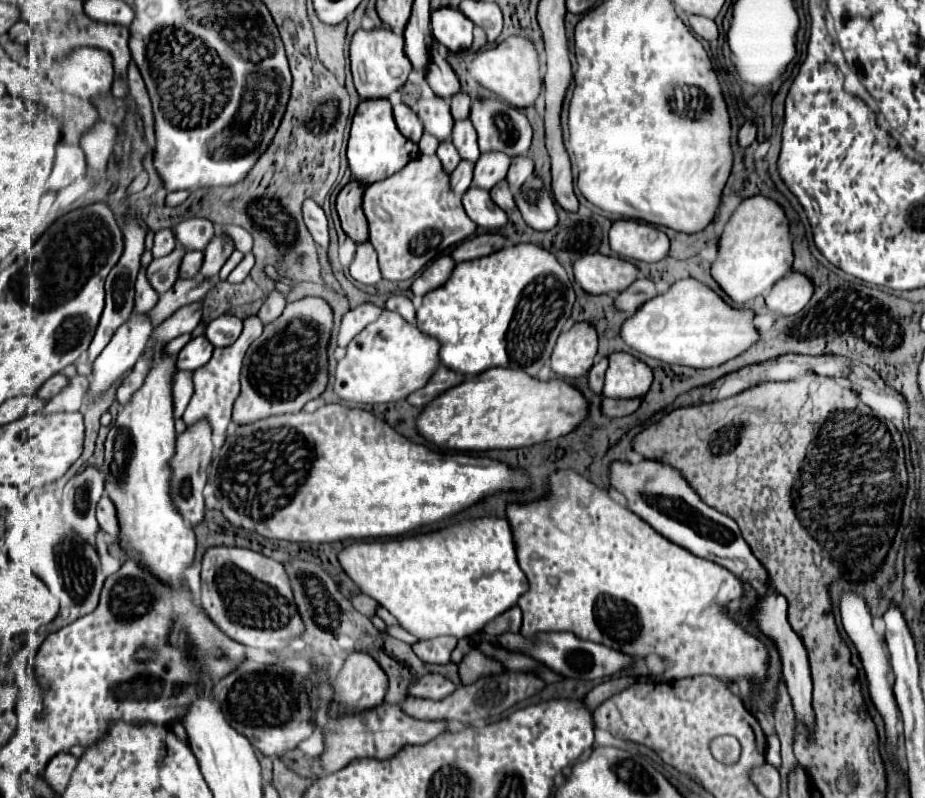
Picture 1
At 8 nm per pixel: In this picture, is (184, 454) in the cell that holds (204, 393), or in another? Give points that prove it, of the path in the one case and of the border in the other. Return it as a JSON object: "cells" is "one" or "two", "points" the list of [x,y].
{"cells":"two","points":[[186,427],[191,427],[193,424],[198,423],[199,420],[207,419],[208,423],[212,426],[212,433],[215,437]]}

